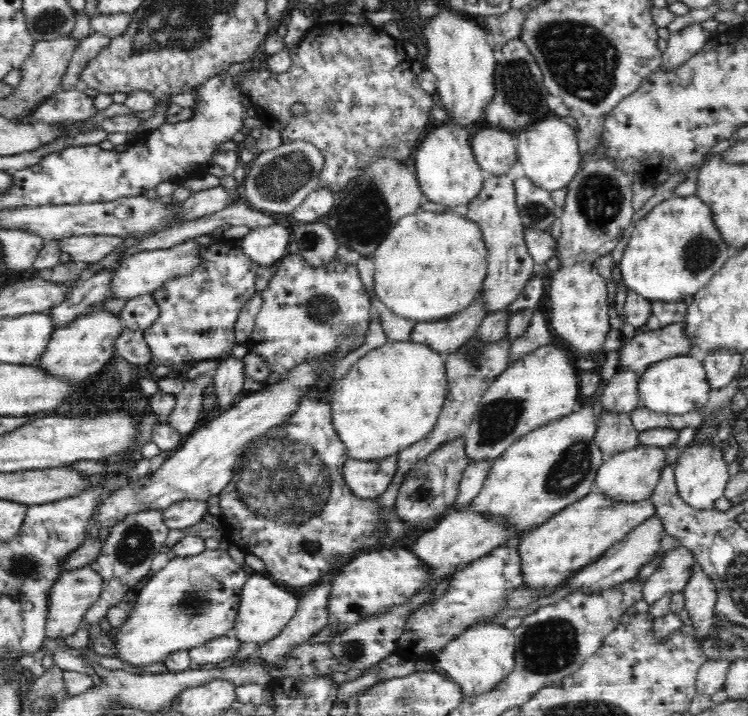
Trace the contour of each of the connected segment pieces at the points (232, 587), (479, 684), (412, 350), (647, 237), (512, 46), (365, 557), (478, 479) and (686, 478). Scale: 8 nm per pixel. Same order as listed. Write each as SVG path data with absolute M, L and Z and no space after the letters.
M206 549L194 556L170 559L164 568L147 578L146 585L133 597L134 610L124 626L111 632L110 638L118 651L118 660L142 668L148 664L163 663L170 654L177 651L189 652L203 646L206 641L224 636L236 623L246 579L243 567L230 557L228 551L221 549Z
M482 623L466 628L460 636L452 638L447 646L436 656L436 662L451 679L460 685L463 694L484 694L494 690L514 670L515 634L512 629L497 623Z
M412 340L393 341L366 353L333 385L331 423L339 439L345 444L349 458L354 460L382 460L398 454L411 444L422 440L436 426L448 394L445 361L429 346Z
M696 194L686 197L673 195L656 205L634 225L632 237L619 263L623 282L629 290L649 301L677 302L684 296L695 295L704 288L727 261L732 252L714 224L710 207Z
M520 37L509 40L500 54L502 58L497 59L494 72L496 92L494 92L492 103L485 111L483 124L515 134L526 129L527 126L537 124L546 117L544 110L547 108L544 108L544 102L549 92L546 85L542 84L542 74L540 74L540 68L536 64L534 55L530 53L530 49Z
M408 545L360 552L346 563L334 577L334 583L330 592L329 613L332 613L340 624L358 624L358 622L362 622L366 618L380 616L380 614L388 612L390 608L412 600L412 594L416 594L416 590L424 588L428 582L430 582L428 568L424 564L420 564L420 560L414 556Z
M469 461L469 465L463 472L456 496L456 502L452 509L460 509L468 506L473 498L482 490L485 478L489 475L493 461Z
M692 440L690 444L678 454L677 465L674 467L674 477L680 497L695 510L714 508L714 502L724 496L724 491L730 477L728 463L724 461L724 449L716 446L716 441Z

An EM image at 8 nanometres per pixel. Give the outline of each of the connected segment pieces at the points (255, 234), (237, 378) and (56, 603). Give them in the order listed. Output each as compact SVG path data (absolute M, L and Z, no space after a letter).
M272 224L251 231L238 242L246 256L261 266L273 266L288 254L292 230Z
M225 356L219 362L218 368L213 378L213 386L216 392L217 410L224 412L228 410L236 400L240 399L244 393L244 361L232 357Z
M86 565L76 570L64 571L52 586L48 594L48 620L46 634L48 638L66 638L81 628L84 616L88 610L100 599L102 594L102 577L91 567Z

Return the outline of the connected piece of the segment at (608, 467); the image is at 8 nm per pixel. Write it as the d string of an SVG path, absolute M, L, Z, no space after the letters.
M643 445L630 448L611 456L603 462L595 478L595 485L609 500L616 502L640 502L651 498L658 481L661 479L662 467L666 464L665 448L661 446Z

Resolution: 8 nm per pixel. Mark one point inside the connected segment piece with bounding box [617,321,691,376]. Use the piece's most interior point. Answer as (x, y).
(650, 346)

